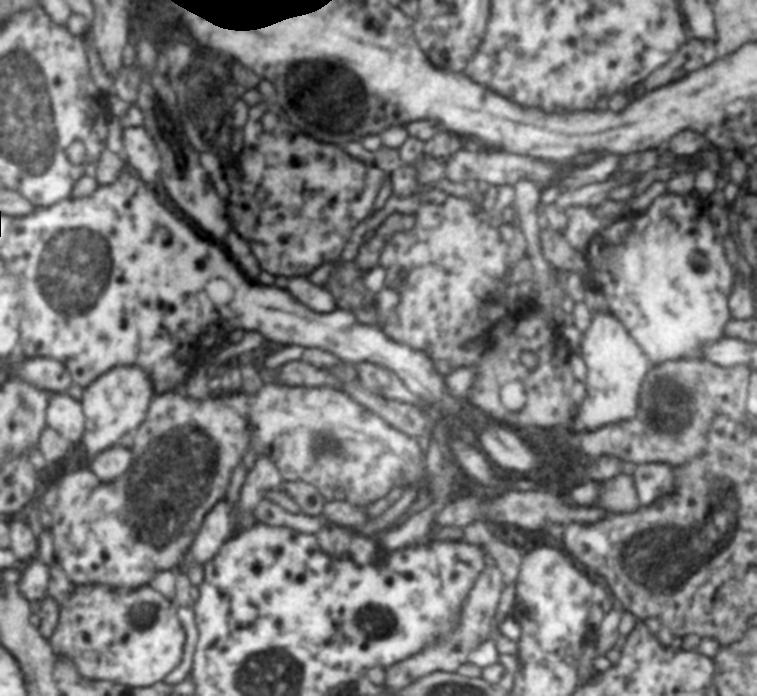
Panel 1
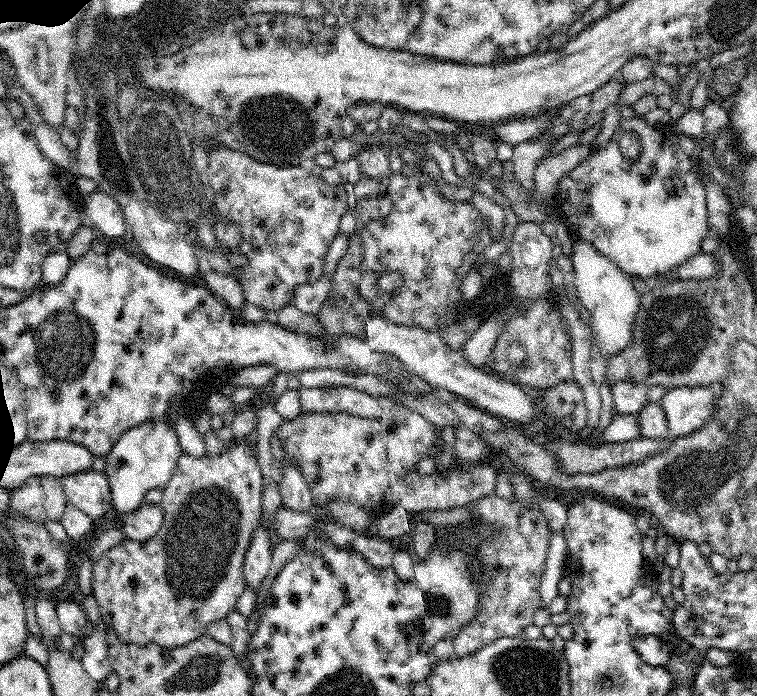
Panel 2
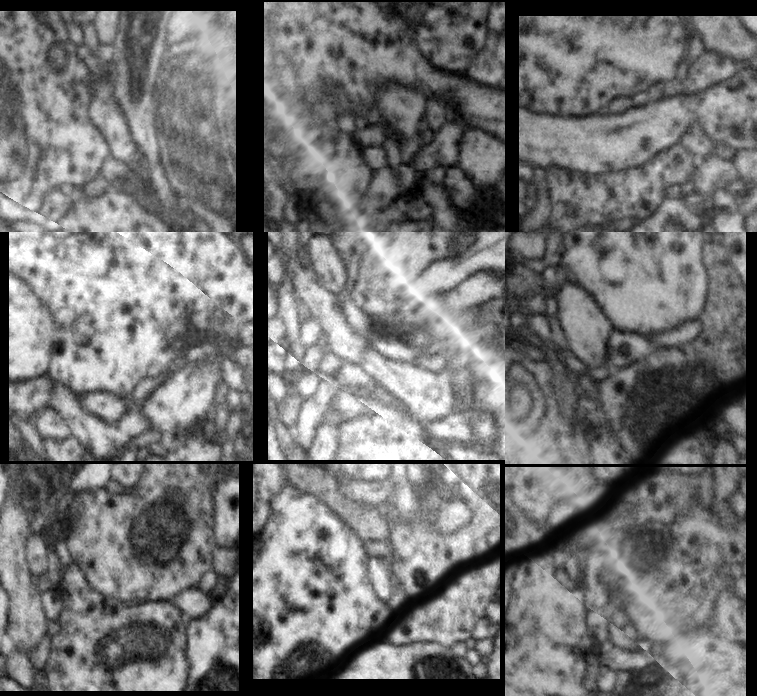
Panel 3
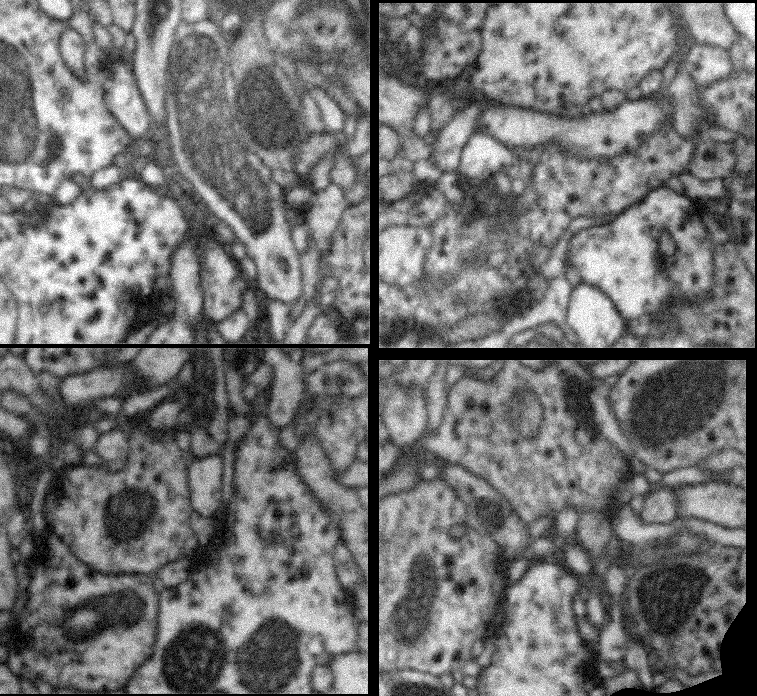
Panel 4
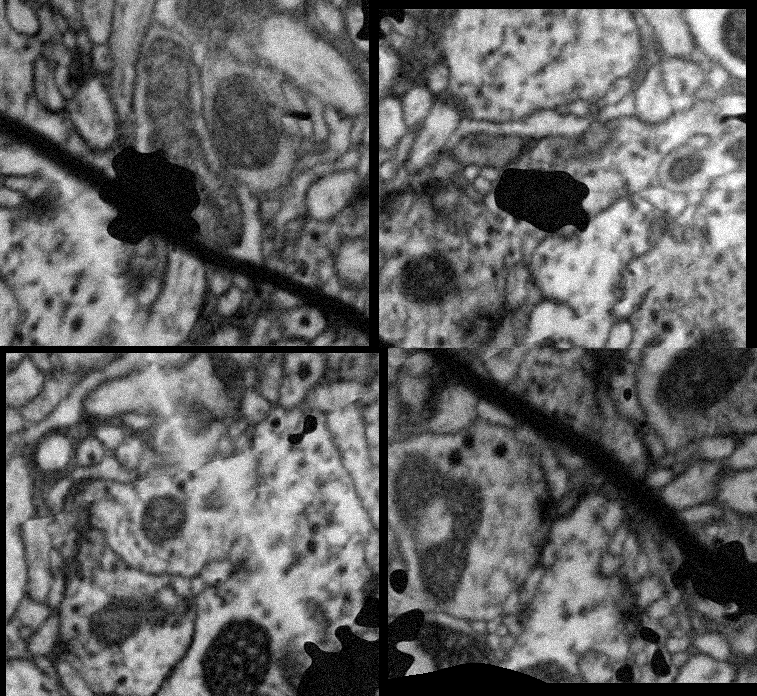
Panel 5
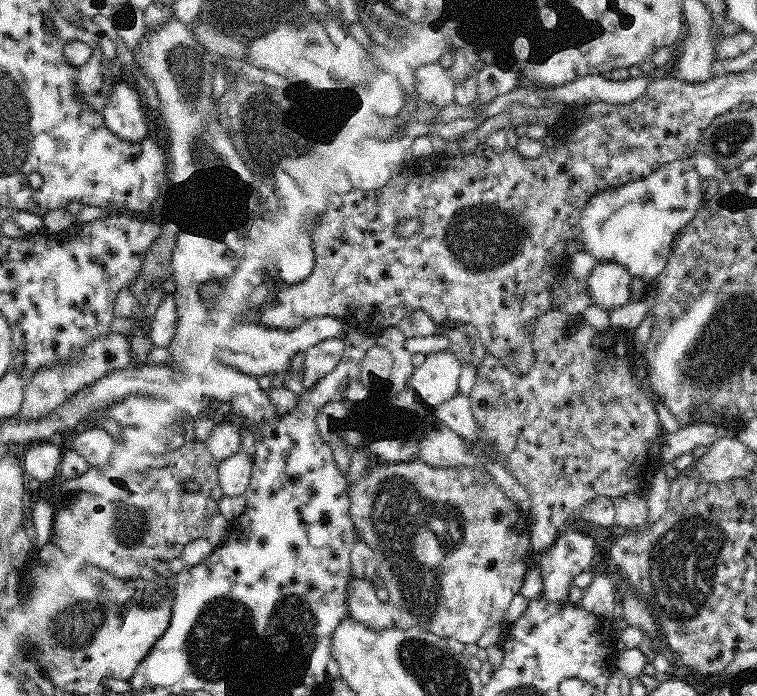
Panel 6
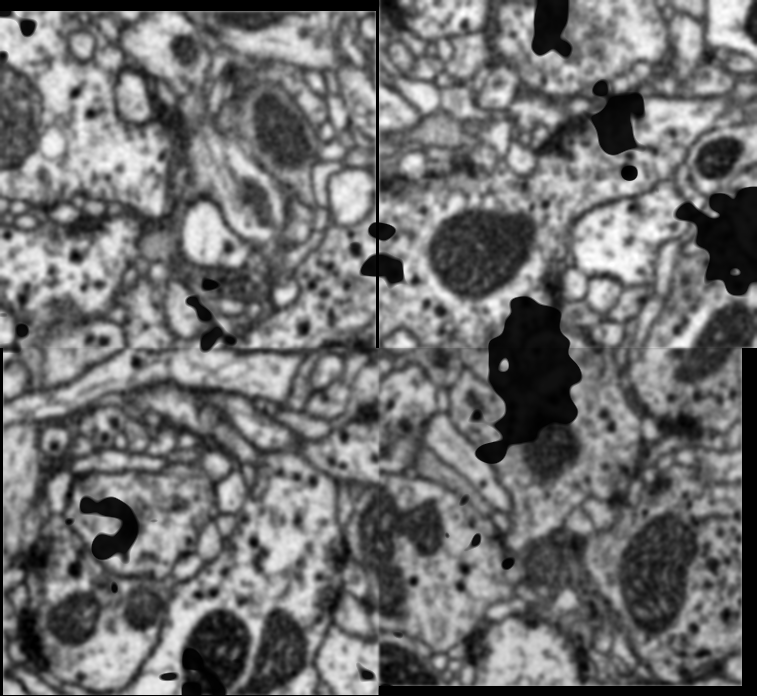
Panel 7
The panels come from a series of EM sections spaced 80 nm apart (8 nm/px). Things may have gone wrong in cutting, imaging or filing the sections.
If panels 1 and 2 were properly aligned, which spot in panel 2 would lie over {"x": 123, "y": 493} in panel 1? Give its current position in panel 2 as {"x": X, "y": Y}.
{"x": 160, "y": 555}

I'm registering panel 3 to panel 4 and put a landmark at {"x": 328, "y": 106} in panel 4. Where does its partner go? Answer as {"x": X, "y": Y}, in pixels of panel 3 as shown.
{"x": 335, "y": 102}

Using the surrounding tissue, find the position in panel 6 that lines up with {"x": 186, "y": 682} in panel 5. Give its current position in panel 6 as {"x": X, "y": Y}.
{"x": 168, "y": 663}

